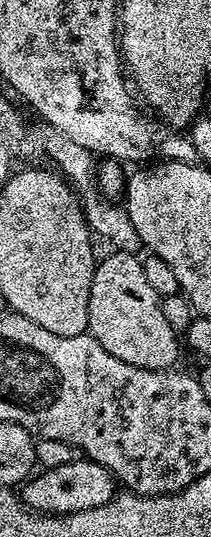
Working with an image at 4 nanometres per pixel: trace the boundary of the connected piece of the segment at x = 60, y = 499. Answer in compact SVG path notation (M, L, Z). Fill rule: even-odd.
M78 458L67 466L37 471L18 492L24 507L45 516L69 516L82 510L98 510L98 506L106 506L117 494L118 485L112 472L87 458Z

